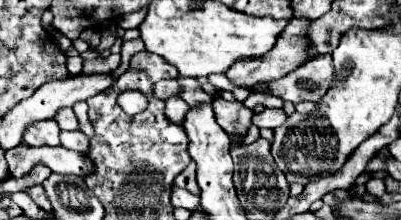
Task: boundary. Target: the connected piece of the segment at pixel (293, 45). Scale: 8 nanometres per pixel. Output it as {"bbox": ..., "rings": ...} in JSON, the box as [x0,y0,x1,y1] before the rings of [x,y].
{"bbox":[226,19,312,87],"rings":[[[290,19],[282,37],[278,37],[274,49],[270,49],[270,53],[264,53],[262,57],[250,57],[246,61],[236,61],[228,71],[226,77],[236,85],[236,87],[254,87],[258,83],[270,83],[290,71],[294,71],[296,67],[304,65],[308,61],[306,57],[306,49],[310,49],[312,41],[308,39],[308,27],[312,21],[302,21],[302,19]]]}

